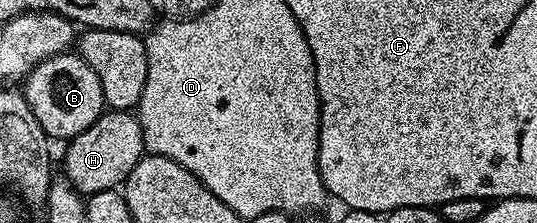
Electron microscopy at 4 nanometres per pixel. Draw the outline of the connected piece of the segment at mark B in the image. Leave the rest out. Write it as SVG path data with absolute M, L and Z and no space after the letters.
M77 54L52 56L39 62L25 77L23 91L35 118L39 118L39 126L43 126L45 135L54 141L72 140L87 130L91 122L98 120L107 108L103 86L99 86L95 70L91 70L91 66Z

